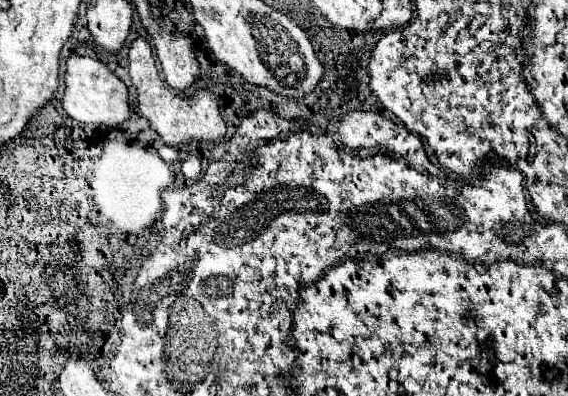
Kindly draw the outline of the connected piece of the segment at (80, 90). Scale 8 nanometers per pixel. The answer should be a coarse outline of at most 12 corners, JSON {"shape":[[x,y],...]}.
{"shape":[[70,55],[62,107],[80,123],[130,117],[128,87],[104,63]]}

